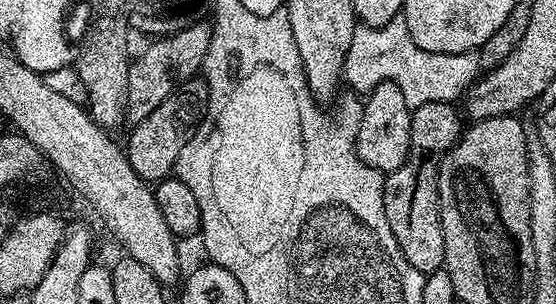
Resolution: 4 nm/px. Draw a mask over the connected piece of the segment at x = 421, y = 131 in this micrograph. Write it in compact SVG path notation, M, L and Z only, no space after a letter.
M422 103L412 110L410 123L410 151L406 163L384 178L384 206L386 219L390 219L390 231L406 255L406 263L425 275L445 268L446 243L442 235L440 218L440 158L456 146L460 140L462 113L455 104Z

